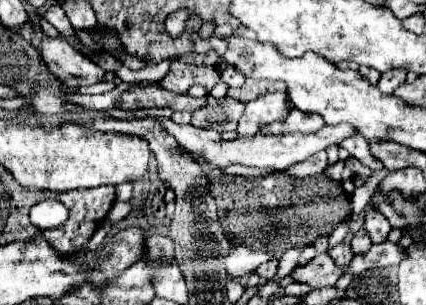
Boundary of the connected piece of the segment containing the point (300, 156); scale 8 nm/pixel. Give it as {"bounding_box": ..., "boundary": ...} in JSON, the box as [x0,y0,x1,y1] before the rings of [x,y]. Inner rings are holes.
{"bounding_box":[157,117,355,171],"boundary":[[[159,117],[157,119],[163,129],[173,135],[179,145],[185,149],[185,151],[191,151],[191,153],[197,153],[201,157],[205,157],[213,167],[221,169],[221,167],[227,167],[227,165],[233,165],[233,163],[239,163],[239,165],[247,165],[247,167],[275,167],[277,171],[285,171],[289,165],[295,165],[299,161],[305,161],[307,157],[319,153],[319,151],[325,151],[329,145],[341,145],[343,139],[347,137],[353,137],[355,135],[355,127],[353,125],[347,125],[347,123],[339,123],[339,125],[325,125],[323,129],[315,131],[315,133],[279,133],[279,135],[263,135],[259,133],[257,137],[251,137],[251,139],[233,139],[233,141],[223,141],[221,135],[215,131],[215,129],[197,129],[193,125],[179,125],[171,119],[163,119]]]}

